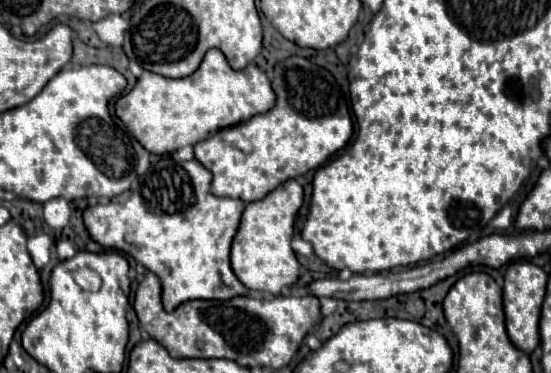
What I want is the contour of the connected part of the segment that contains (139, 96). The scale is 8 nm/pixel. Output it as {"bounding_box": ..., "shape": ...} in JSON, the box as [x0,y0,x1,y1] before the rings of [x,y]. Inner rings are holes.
{"bounding_box":[115,48,275,154],"shape":[[[211,48],[201,66],[185,78],[165,78],[143,70],[133,90],[117,98],[115,114],[145,150],[153,154],[169,154],[181,146],[211,138],[221,128],[235,126],[255,114],[267,112],[273,108],[273,102],[275,94],[271,82],[259,66],[249,64],[243,70],[233,70],[223,52]]]}

